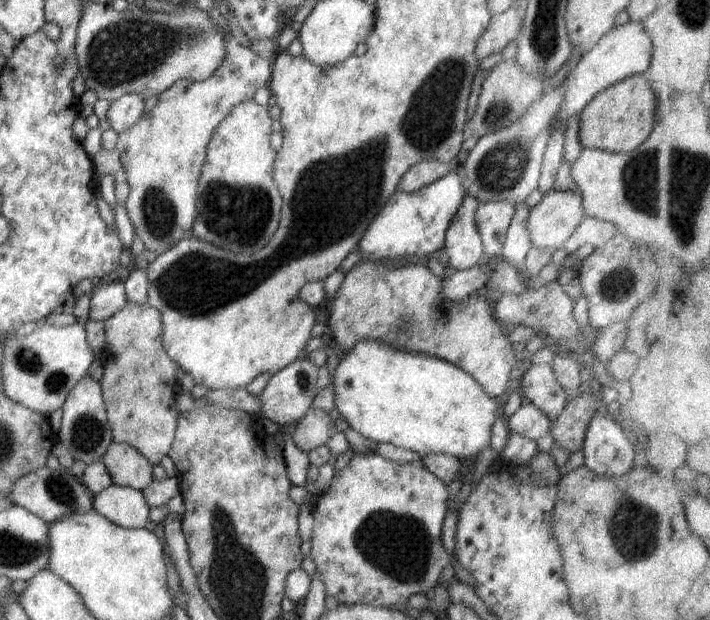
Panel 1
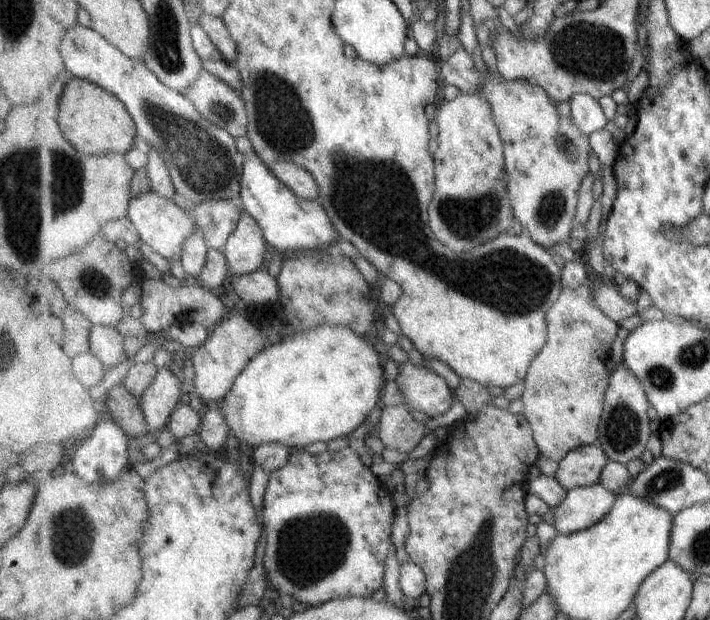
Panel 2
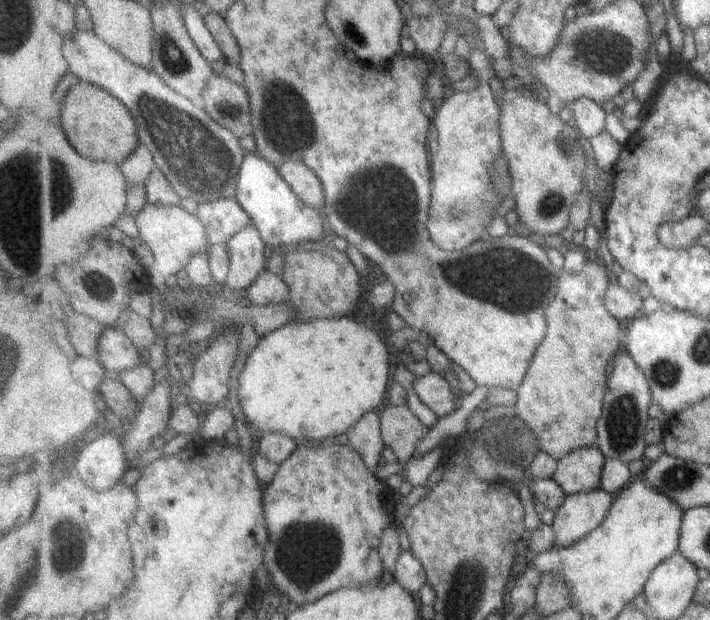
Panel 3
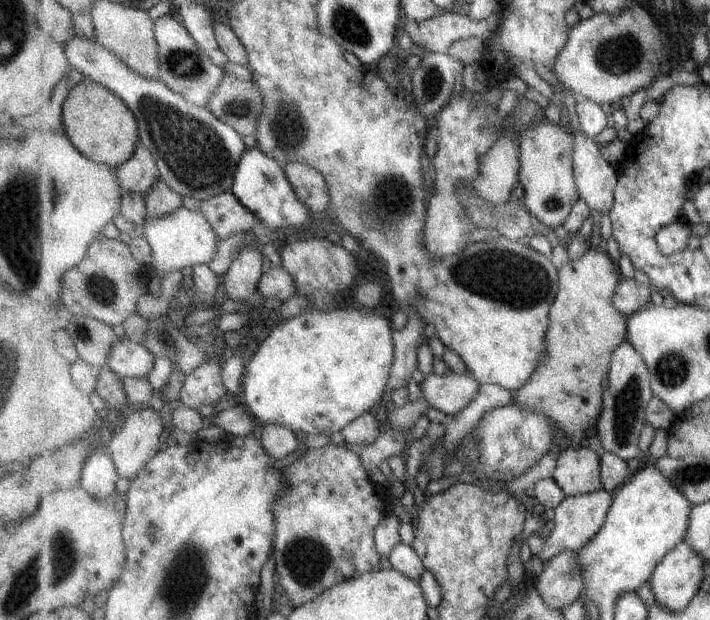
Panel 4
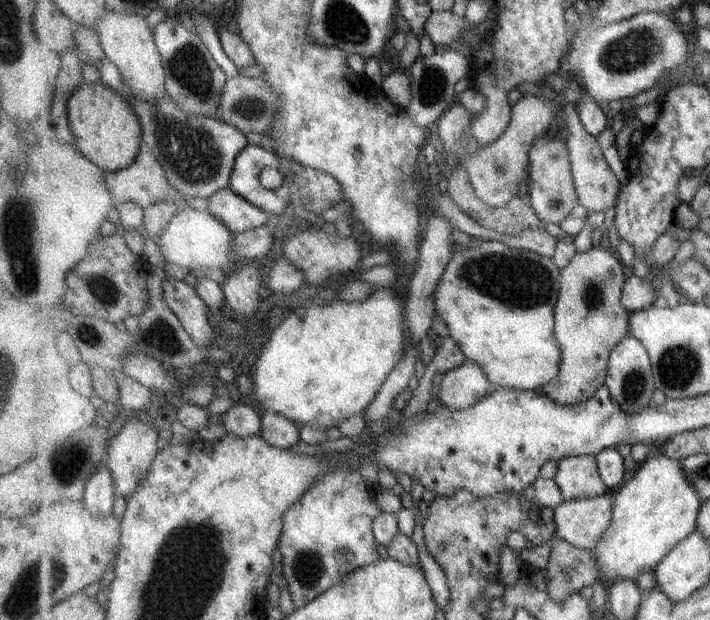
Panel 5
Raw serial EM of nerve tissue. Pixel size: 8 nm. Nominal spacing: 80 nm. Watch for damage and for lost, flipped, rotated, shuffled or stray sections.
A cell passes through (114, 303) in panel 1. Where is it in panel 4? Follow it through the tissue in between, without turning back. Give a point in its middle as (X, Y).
(632, 297)

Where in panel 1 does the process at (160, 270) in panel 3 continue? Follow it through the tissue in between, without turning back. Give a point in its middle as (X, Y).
(549, 224)

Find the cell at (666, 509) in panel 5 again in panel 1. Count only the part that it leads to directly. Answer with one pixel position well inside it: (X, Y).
(119, 573)

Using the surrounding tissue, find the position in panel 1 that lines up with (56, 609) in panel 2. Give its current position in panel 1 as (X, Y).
(653, 609)

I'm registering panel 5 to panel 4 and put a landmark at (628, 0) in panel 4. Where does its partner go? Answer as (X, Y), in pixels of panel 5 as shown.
(628, 0)

